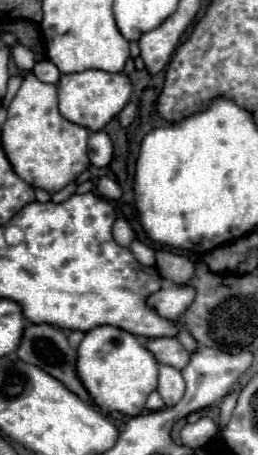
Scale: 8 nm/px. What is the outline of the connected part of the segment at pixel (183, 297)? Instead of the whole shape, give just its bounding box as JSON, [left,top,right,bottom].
[146,285,194,323]

